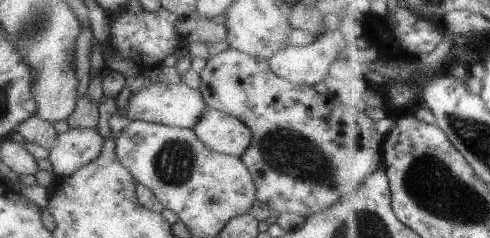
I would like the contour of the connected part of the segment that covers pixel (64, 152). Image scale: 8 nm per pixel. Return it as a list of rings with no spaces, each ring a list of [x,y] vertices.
[[[98,127],[70,128],[58,134],[57,144],[49,151],[56,175],[70,177],[78,169],[96,159],[106,140]]]

